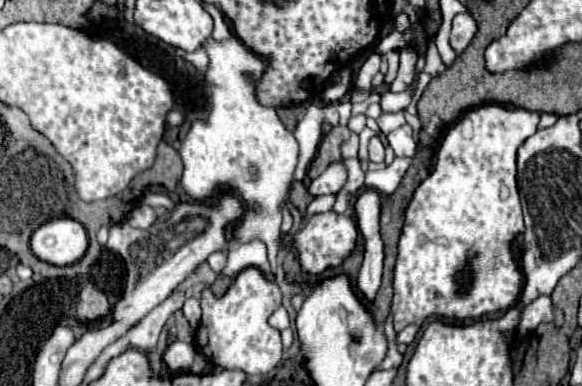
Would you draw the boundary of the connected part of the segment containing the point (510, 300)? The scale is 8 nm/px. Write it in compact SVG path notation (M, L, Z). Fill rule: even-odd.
M487 104L470 109L445 133L443 143L439 147L437 153L437 163L433 173L417 187L407 211L405 211L405 225L403 225L403 233L401 233L401 241L399 241L399 253L397 253L397 265L395 265L395 279L393 279L393 323L395 323L395 331L399 333L401 329L405 329L407 325L421 325L427 317L431 315L443 315L443 317L453 317L453 319L479 319L485 313L495 313L495 311L503 311L509 309L521 293L523 287L523 271L515 259L515 247L513 241L523 235L523 215L521 215L521 203L519 203L519 193L517 193L517 183L515 183L515 157L517 157L517 149L519 145L537 131L537 123L539 123L539 115L531 113L521 108L507 108L503 105Z

